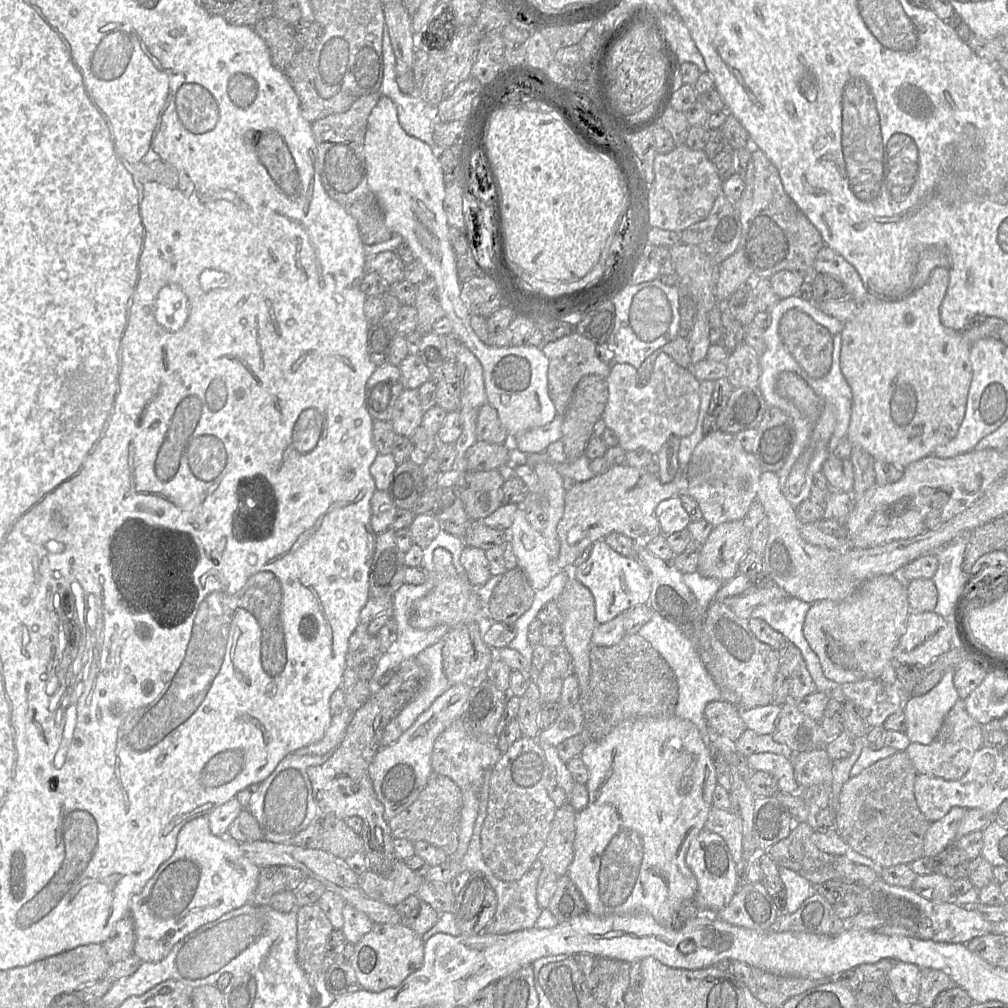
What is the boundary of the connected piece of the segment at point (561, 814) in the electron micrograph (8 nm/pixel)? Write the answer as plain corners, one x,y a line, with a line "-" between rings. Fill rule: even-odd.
569,802
556,809
545,846
538,862
558,877
567,874
574,858
575,819
577,811

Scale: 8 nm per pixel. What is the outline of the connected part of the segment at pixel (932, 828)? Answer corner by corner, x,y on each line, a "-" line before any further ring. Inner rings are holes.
952,808
942,819
930,824
924,837
923,856
935,857
957,839
957,829
968,810

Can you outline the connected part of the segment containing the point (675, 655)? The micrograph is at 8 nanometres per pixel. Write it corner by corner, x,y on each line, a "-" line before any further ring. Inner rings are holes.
655,611
651,619
637,633
649,642
663,658
678,666
677,679
681,683
682,701
679,703
675,717
694,723
707,741
708,726
704,716
705,707
711,701
723,700
723,697
720,694
720,689
705,670
694,643
678,627

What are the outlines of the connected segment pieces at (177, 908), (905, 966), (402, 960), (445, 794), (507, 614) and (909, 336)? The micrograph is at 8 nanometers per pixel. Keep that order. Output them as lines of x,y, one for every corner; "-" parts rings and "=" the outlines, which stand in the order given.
206,815
187,822
179,831
172,856
162,863
143,889
133,896
129,915
134,923
133,955
142,962
155,963
164,959
173,946
199,927
251,901
256,890
260,868
242,852
240,843
227,835
213,835
=
895,962
887,975
887,984
902,1006
916,1004
919,996
921,968
915,964
=
405,922
396,924
375,923
355,944
351,965
361,984
361,988
381,992
398,986
424,962
424,942
422,936
413,931
=
433,772
416,801
388,821
388,824
394,838
407,839
412,842
425,841
451,856
459,844
462,807
460,787
449,777
=
515,567
503,573
488,603
488,620
515,623
533,603
535,590
526,573
=
936,269
931,279
920,289
898,301
886,302
867,299
858,303
853,316
844,323
840,369
852,390
852,409
847,438
852,446
859,446
869,453
874,460
879,460
905,468
910,463
929,456
933,450
953,439
959,430
966,412
967,398
972,381
972,365
970,362
970,345
963,333
945,327
940,319
940,306
946,294
947,274
944,269

